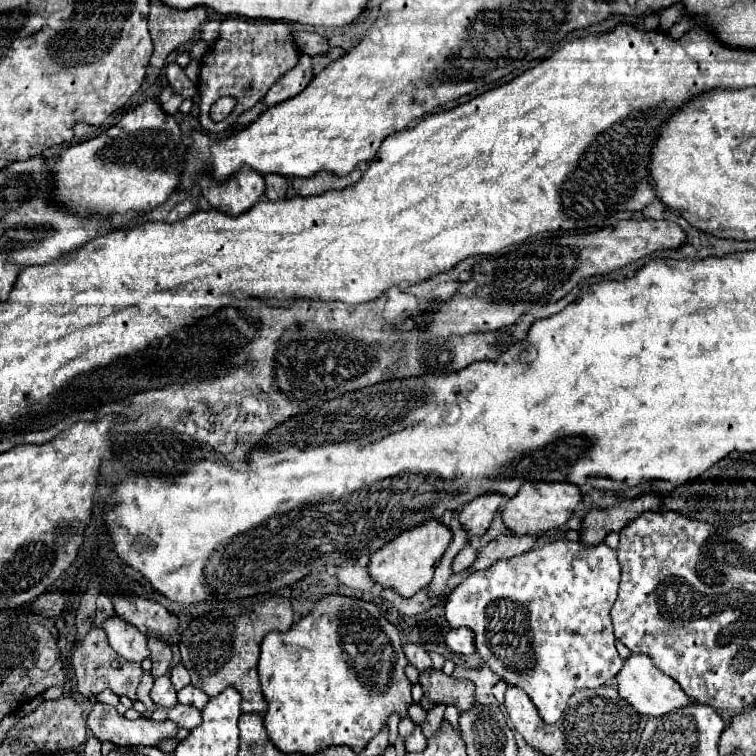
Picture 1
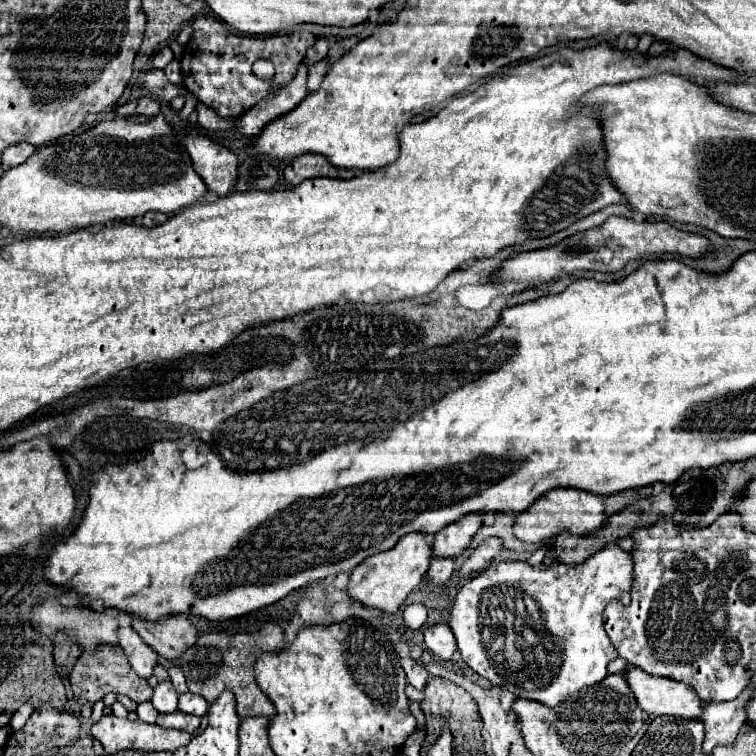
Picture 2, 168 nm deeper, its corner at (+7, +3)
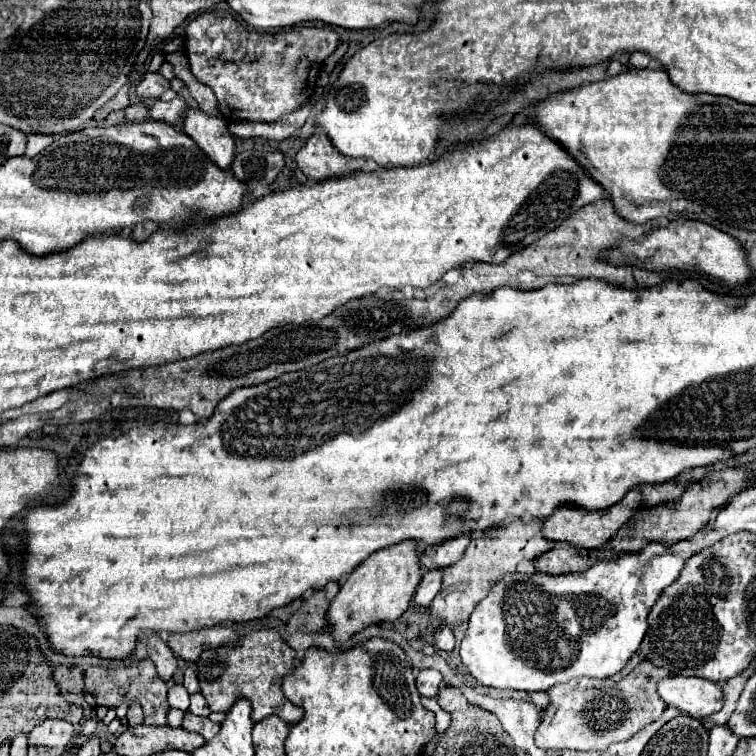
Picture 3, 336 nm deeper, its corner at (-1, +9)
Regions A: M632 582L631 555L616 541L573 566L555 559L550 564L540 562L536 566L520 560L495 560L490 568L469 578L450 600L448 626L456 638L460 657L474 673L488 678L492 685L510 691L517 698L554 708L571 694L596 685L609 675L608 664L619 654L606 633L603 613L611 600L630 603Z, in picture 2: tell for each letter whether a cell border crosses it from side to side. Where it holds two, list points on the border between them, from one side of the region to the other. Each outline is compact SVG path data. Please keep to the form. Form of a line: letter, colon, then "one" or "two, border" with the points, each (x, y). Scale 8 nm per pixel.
A: one

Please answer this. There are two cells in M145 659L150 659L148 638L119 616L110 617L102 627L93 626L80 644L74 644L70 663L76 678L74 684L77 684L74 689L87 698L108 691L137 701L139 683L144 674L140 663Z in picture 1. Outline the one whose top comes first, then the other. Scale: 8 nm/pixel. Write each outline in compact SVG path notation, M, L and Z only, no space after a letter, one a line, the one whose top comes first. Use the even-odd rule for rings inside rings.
M119 616L107 619L102 629L107 635L111 648L127 661L140 664L145 659L150 659L148 638Z
M93 626L83 641L80 644L74 644L72 649L70 668L73 669L74 678L76 678L74 684L77 684L74 685L74 689L87 698L108 691L118 696L127 695L131 701L137 701L139 683L144 674L141 667L140 664L127 661L111 648L102 627Z

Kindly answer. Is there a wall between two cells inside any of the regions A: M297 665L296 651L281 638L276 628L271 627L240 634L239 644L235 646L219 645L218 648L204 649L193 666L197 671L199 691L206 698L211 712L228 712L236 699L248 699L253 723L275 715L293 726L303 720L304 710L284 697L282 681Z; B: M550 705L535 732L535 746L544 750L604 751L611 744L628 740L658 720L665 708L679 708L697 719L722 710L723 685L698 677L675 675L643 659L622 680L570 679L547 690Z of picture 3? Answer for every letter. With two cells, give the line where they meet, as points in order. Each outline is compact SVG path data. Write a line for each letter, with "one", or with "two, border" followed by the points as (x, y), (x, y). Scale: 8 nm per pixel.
A: one
B: two, border (674, 674), (664, 677), (657, 684), (656, 692), (667, 706)

